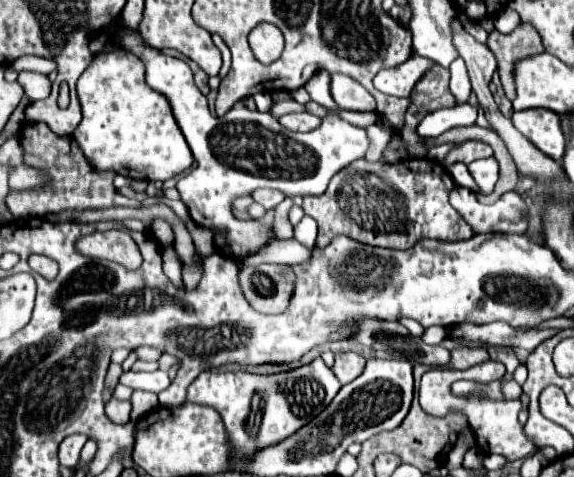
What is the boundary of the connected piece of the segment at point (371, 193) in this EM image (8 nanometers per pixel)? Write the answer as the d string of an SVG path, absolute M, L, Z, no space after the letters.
M365 159L351 163L351 167L345 167L339 171L327 191L319 197L303 197L303 211L305 215L313 217L319 225L317 235L317 247L327 247L337 235L345 235L349 239L355 239L359 243L371 245L371 247L387 247L387 249L411 249L421 239L439 239L439 241L459 241L469 239L475 235L471 225L457 215L457 211L449 203L449 193L453 191L455 181L451 179L449 171L439 161L429 159L403 159L391 165L379 165L379 163L367 163Z

